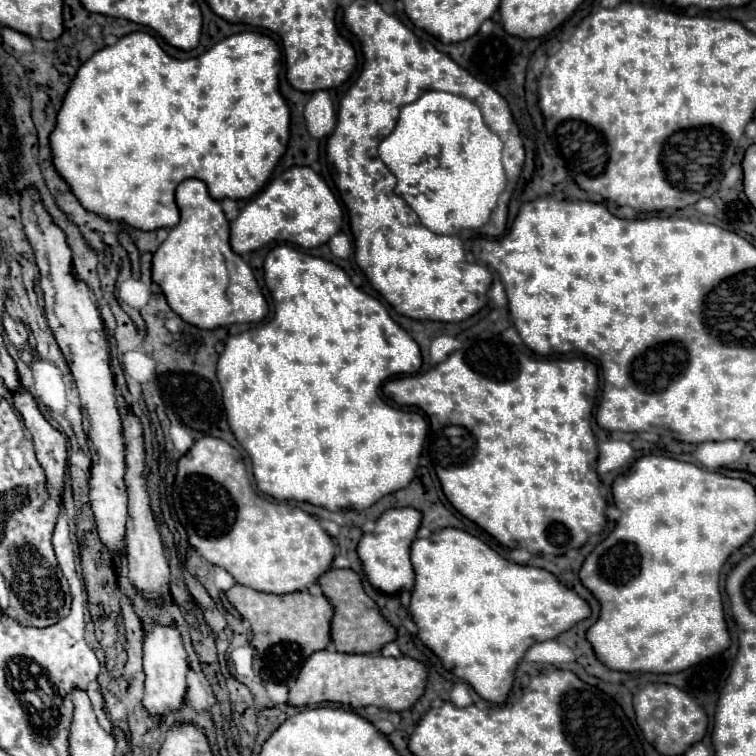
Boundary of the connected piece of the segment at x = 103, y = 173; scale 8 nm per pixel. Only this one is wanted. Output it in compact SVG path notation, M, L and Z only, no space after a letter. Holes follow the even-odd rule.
M132 32L128 36L122 36L114 46L98 50L76 72L76 78L72 80L72 86L68 88L68 94L64 96L60 114L56 116L56 126L50 134L52 162L58 170L58 174L68 182L72 194L76 194L78 202L86 210L92 210L94 214L100 214L100 218L108 218L110 222L122 222L122 224L128 224L128 226L144 230L144 232L158 230L158 228L174 228L178 224L180 214L178 214L178 206L174 202L174 190L170 186L176 188L186 178L202 180L208 186L208 194L216 200L224 200L224 198L246 200L266 186L266 182L268 182L274 166L282 158L288 138L290 138L290 110L288 110L286 100L278 92L278 74L280 74L280 50L278 50L276 42L262 32L240 32L240 34L228 36L222 42L218 42L214 48L204 52L202 56L190 58L190 60L174 60L160 48L158 40L152 34ZM136 140L156 140L156 146L148 146L148 142L136 142Z

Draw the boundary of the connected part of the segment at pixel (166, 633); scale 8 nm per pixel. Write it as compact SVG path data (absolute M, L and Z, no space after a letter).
M154 626L144 638L144 674L146 674L146 690L144 690L144 708L152 718L166 716L184 704L186 696L186 674L188 660L182 646L180 632L174 626Z

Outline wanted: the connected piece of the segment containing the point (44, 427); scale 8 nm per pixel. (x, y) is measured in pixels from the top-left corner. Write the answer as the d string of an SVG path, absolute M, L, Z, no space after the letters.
M16 390L16 394L12 394L12 400L34 438L36 456L46 472L48 486L56 490L54 496L60 496L66 470L66 436L44 418L36 398L28 390Z

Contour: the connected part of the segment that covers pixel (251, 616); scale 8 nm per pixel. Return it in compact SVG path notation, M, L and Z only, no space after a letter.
M234 584L230 590L226 590L226 598L240 612L240 616L250 622L250 646L256 650L254 670L258 676L266 678L264 682L280 682L290 686L296 680L306 658L312 652L328 648L330 644L332 606L324 596L312 596L308 592L276 596Z

